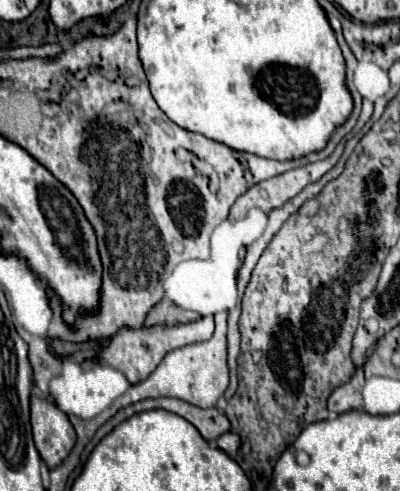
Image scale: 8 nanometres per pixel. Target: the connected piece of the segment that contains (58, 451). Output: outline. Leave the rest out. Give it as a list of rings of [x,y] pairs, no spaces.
[[[30,397],[30,425],[36,449],[48,467],[60,465],[74,447],[76,433],[64,411],[54,401]]]

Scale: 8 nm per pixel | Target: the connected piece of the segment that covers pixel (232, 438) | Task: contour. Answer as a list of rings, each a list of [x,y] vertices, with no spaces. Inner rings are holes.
[[[228,431],[228,433],[224,433],[224,435],[220,435],[220,437],[216,439],[216,445],[218,445],[222,451],[226,451],[230,457],[234,457],[236,451],[238,451],[238,447],[240,447],[240,437],[236,437],[236,433]]]

